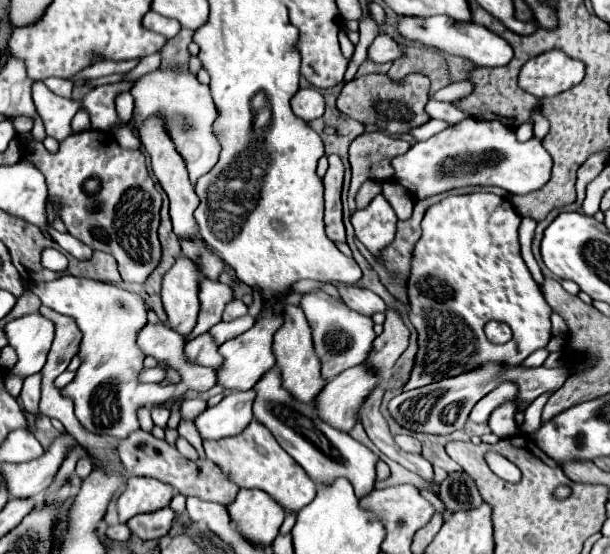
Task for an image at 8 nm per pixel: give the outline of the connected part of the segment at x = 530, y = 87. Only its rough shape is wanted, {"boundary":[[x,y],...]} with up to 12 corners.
{"boundary":[[563,52],[531,58],[519,86],[555,96],[585,76],[585,66]]}

